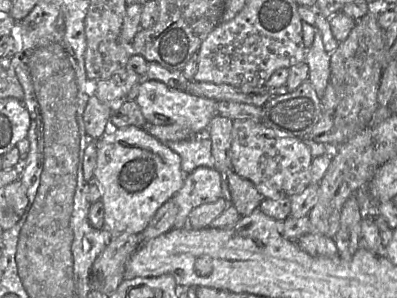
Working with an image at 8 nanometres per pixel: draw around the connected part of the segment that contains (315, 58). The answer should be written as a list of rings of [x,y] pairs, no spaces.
[[[315,28],[313,44],[307,50],[305,62],[308,65],[308,79],[321,100],[330,78],[330,54],[326,52],[321,33]]]

